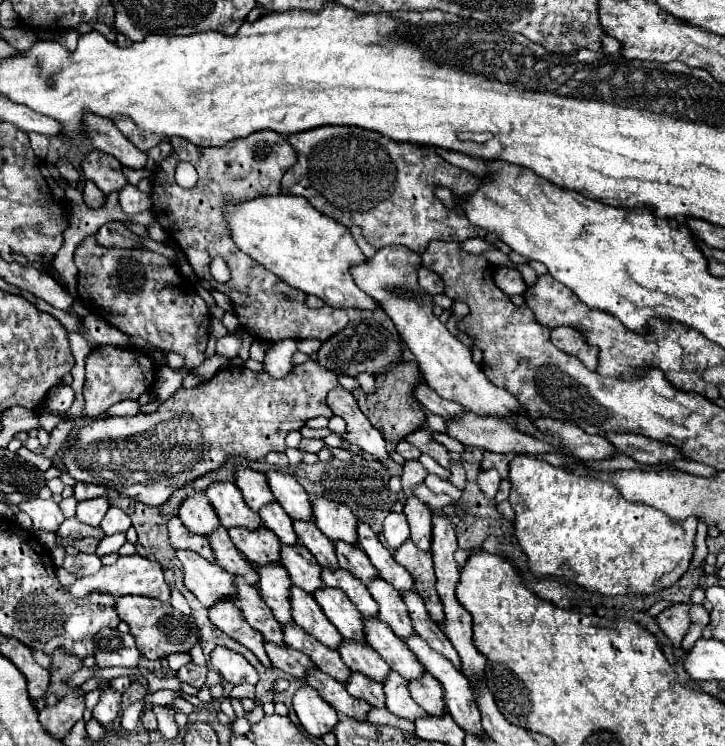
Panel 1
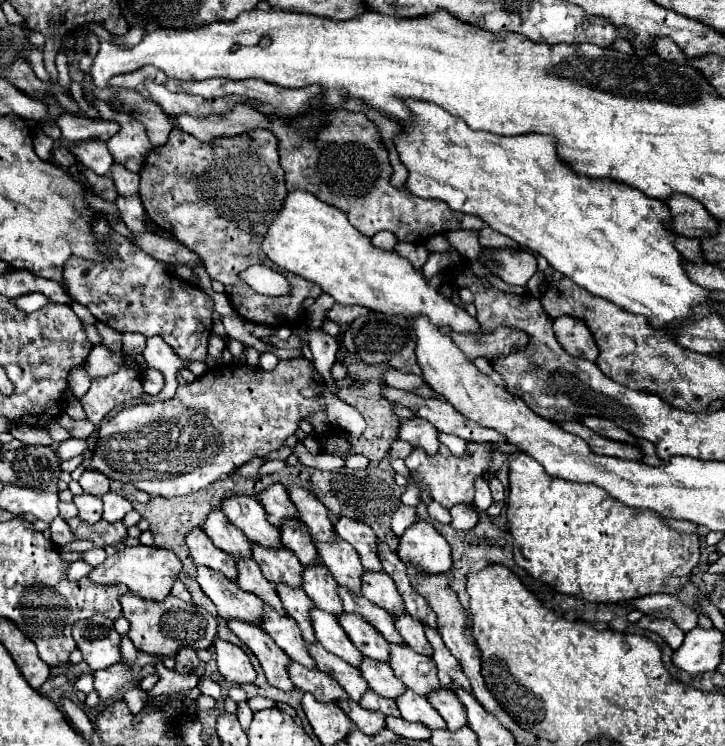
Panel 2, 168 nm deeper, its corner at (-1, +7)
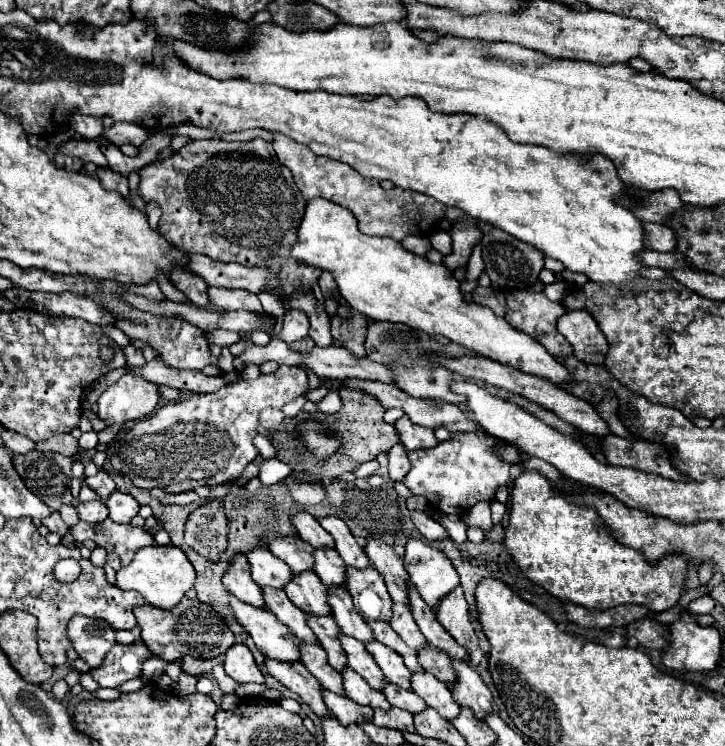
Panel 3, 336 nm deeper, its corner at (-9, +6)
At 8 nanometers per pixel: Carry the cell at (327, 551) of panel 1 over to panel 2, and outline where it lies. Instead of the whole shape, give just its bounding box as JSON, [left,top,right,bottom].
[316,538,364,596]

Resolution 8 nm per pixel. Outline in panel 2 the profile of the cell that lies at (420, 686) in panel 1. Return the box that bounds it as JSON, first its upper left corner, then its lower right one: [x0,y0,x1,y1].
[428,688,466,730]

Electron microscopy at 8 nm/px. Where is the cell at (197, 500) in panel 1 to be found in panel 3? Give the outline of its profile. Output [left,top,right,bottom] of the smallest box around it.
[244,547,292,589]

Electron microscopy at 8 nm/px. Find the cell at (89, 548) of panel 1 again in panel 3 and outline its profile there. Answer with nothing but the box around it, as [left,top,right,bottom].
[42,511,70,537]

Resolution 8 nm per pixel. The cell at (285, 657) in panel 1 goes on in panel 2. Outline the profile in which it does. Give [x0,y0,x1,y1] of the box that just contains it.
[288,662,348,704]

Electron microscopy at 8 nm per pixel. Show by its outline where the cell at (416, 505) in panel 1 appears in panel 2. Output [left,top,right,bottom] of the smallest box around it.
[398,520,452,574]

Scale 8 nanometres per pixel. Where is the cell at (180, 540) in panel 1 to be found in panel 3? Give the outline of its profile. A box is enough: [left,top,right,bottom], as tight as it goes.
[222,553,264,607]

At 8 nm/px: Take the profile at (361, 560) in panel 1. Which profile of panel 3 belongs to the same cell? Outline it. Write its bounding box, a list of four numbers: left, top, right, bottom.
[390,603,426,651]

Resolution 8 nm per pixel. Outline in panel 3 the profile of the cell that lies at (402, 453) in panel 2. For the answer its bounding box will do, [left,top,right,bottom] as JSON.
[388,445,410,481]

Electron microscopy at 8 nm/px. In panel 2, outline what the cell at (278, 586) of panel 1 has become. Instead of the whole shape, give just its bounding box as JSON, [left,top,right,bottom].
[276,584,316,644]

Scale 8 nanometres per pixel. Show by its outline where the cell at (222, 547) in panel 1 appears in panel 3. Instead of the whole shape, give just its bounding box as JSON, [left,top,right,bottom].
[262,589,318,643]

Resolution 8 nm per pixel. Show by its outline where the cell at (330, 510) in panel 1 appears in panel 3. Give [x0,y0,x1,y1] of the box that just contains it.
[364,537,410,605]

